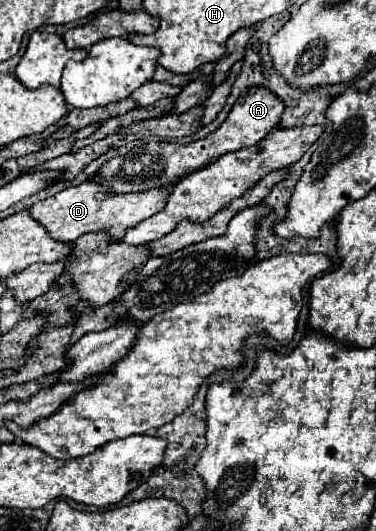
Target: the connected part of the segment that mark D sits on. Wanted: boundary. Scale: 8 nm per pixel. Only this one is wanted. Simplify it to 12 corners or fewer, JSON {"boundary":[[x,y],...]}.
{"boundary":[[96,180],[28,208],[54,240],[126,228],[164,208],[170,188],[122,194]]}

